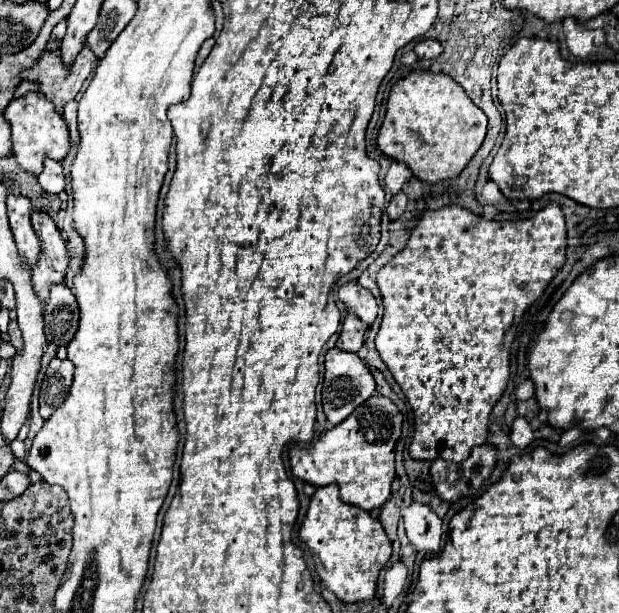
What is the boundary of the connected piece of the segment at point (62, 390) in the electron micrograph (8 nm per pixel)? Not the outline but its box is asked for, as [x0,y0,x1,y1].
[39,358,73,420]

